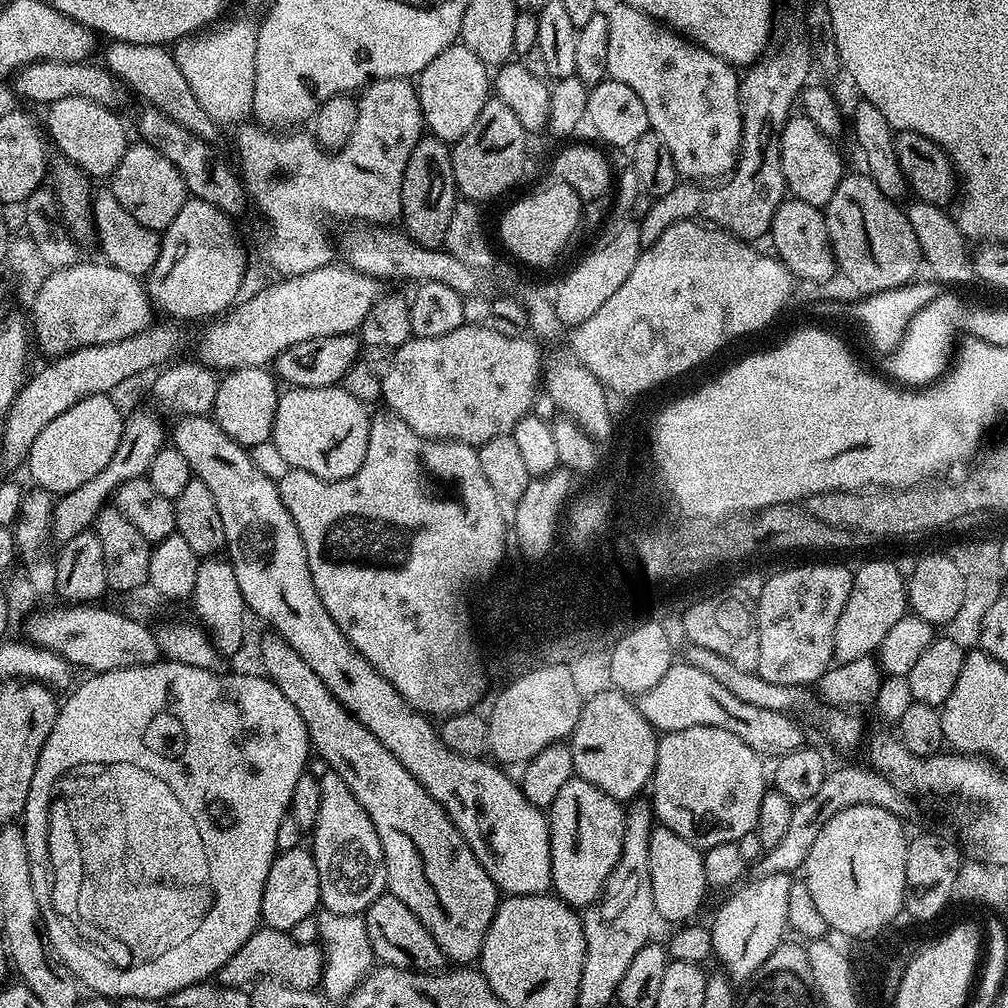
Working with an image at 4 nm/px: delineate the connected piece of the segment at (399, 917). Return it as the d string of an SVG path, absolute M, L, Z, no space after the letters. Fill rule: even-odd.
M385 894L374 898L368 909L363 912L366 934L370 938L372 955L377 961L394 968L407 968L414 972L434 972L446 964L444 951L434 942L430 930L410 914L410 909L398 898Z

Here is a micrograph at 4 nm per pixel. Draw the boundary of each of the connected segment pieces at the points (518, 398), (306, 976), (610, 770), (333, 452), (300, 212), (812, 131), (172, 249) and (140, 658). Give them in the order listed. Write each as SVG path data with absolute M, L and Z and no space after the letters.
M467 322L441 337L413 335L391 353L392 361L382 372L383 403L388 403L385 405L395 416L402 418L410 430L428 440L457 440L460 444L479 446L490 442L490 438L509 435L516 423L532 412L532 404L538 395L536 384L538 388L542 380L541 345L535 339L528 339L498 334L491 326Z
M267 926L257 927L255 932L248 935L243 946L216 970L214 980L223 988L244 988L261 978L280 980L301 990L315 989L324 978L323 947L319 943L294 942L291 932Z
M609 690L602 693L594 693L583 701L580 710L580 721L576 723L576 729L570 737L570 747L574 754L574 773L579 779L598 786L610 798L621 802L635 801L640 791L649 787L652 775L656 769L656 741L657 733L652 725L646 722L646 718L640 713L639 707L632 704L627 695L619 690Z
M342 386L330 388L294 388L281 391L280 401L274 414L272 439L286 458L289 468L301 468L323 480L341 480L350 478L362 466L366 458L368 445L368 425L370 412L367 412L365 401L354 398Z
M398 76L374 80L359 93L356 109L356 133L350 137L348 145L335 154L325 152L316 137L304 130L269 130L256 122L245 122L235 129L236 152L240 155L238 176L249 201L253 205L260 204L260 212L268 223L268 249L264 252L264 260L277 272L277 277L301 276L330 263L328 236L324 233L327 216L348 220L344 222L367 222L377 226L400 220L402 174L406 170L410 150L414 150L425 131L415 83Z
M803 114L789 115L780 135L780 153L784 183L795 199L810 202L810 206L819 209L828 205L834 190L838 190L838 182L846 175L840 152L832 144L835 144L833 137L823 136L810 118Z
M189 198L185 200L182 210L178 210L174 222L170 222L167 228L163 229L160 238L158 262L154 262L154 266L148 272L146 277L146 287L148 289L148 295L152 298L153 305L155 305L159 311L161 308L161 310L168 315L165 317L180 318L176 316L185 316L188 320L204 320L207 316L210 316L209 318L216 318L227 312L229 308L233 307L233 305L237 303L238 297L241 295L241 293L239 294L240 287L244 284L244 271L248 268L248 256L244 253L244 244L240 241L239 234L232 229L232 224L234 224L233 217L227 216L225 212L218 210L214 206L210 206L210 202L202 202L195 198Z
M77 604L75 606L60 606L64 608L52 608L49 612L36 612L24 624L24 632L27 643L37 644L51 652L56 652L62 659L77 669L89 668L89 673L109 672L119 668L130 666L142 666L143 664L155 664L161 659L157 633L143 620L136 620L134 617L125 615L123 611L115 612L112 608L96 608L100 606L89 606L88 604Z

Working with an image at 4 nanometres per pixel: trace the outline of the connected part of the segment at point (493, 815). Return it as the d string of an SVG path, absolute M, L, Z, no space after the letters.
M181 415L177 420L180 421L170 428L171 447L177 448L185 456L186 462L190 462L193 477L206 482L210 494L214 494L218 514L222 514L222 530L226 530L226 559L232 565L247 611L252 616L261 616L272 627L269 629L275 635L294 646L302 662L306 662L306 666L310 666L310 670L314 670L314 674L322 678L332 697L343 704L355 720L362 722L362 726L369 728L374 738L378 738L378 742L382 742L382 746L386 746L386 750L390 750L394 758L402 762L404 769L430 794L430 798L434 798L434 802L444 807L444 813L464 835L478 862L482 862L486 874L501 893L510 896L545 895L552 888L547 815L531 804L519 783L513 777L511 780L504 773L507 771L503 767L487 759L484 761L484 758L452 752L450 746L442 742L433 721L411 708L398 694L398 690L394 690L394 686L390 686L390 682L386 682L386 678L382 678L375 666L342 634L334 618L330 618L326 606L322 606L318 590L314 590L314 578L310 578L310 562L306 562L306 546L302 546L302 534L298 534L294 518L282 502L280 485L277 481L266 478L266 474L262 474L262 470L254 466L251 451L234 442L234 438L230 438L230 434L226 434L226 430L222 430L222 426L211 415Z

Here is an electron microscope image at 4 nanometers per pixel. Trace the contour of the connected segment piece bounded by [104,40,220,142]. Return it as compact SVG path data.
M121 40L111 41L107 46L104 64L111 74L144 98L145 103L161 109L194 135L209 142L215 141L214 138L220 132L219 127L199 105L182 75L182 70L178 68L175 55L167 47L158 44L124 43Z

